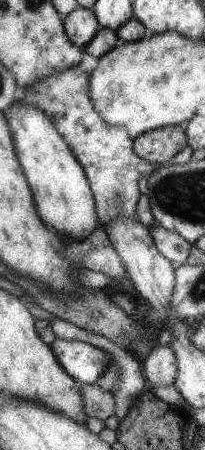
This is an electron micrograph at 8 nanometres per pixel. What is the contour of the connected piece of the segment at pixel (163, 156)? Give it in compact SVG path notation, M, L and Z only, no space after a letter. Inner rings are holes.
M168 126L150 130L136 137L136 152L153 164L165 164L178 155L188 144L183 126Z

